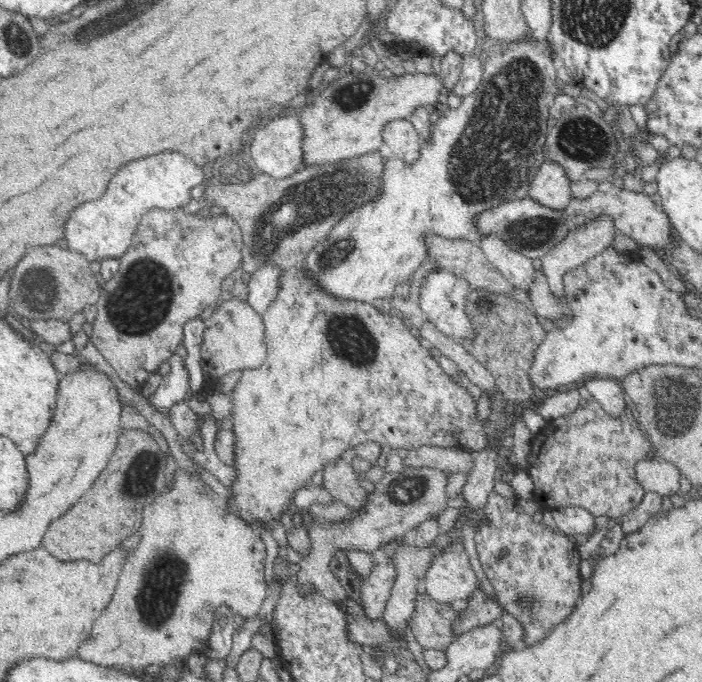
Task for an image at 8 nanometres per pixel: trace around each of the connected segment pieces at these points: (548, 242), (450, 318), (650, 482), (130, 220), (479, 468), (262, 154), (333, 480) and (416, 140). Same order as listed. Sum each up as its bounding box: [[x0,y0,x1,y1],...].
[[475,180,673,259],[420,268,474,342],[636,455,680,497],[64,152,205,261],[460,447,506,514],[250,114,304,179],[323,458,367,512],[382,119,422,164]]

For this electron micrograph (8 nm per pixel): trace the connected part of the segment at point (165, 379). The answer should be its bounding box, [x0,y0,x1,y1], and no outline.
[148,355,189,410]

